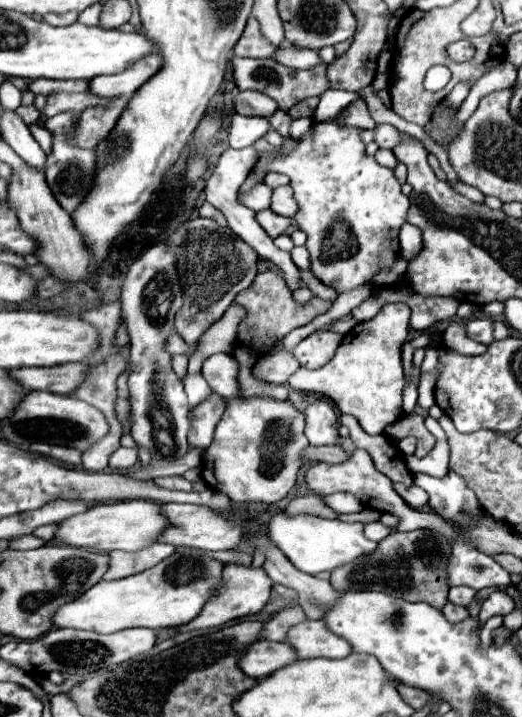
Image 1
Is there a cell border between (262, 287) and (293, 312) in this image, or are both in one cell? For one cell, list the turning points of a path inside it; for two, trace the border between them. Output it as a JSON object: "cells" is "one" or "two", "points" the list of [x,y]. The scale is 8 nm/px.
{"cells":"one","points":[[278,300]]}

